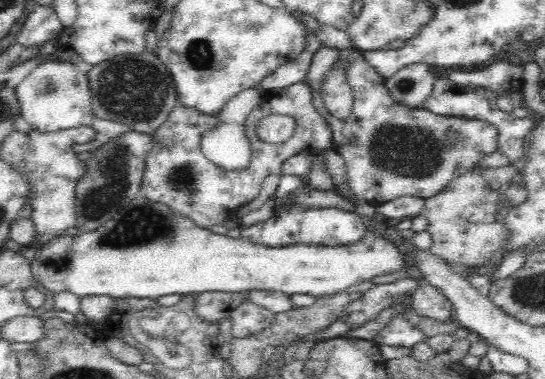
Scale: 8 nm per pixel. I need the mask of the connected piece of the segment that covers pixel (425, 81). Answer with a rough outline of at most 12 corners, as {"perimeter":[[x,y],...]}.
{"perimeter":[[427,65],[399,69],[386,86],[396,102],[420,108],[434,81]]}

